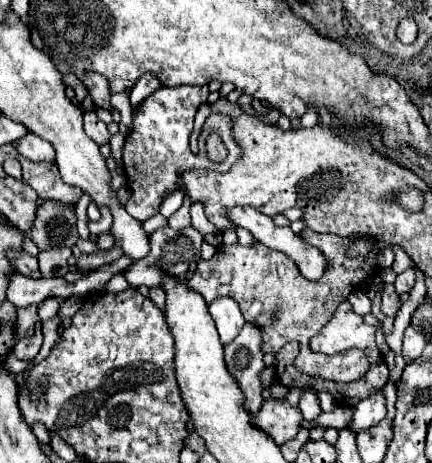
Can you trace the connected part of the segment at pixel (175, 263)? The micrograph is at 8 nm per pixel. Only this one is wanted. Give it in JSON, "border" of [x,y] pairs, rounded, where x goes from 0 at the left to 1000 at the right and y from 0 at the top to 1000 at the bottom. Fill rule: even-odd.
{"border":[[[377,488],[368,497],[359,497],[345,510],[345,527],[350,527],[350,544],[345,553],[331,562],[331,570],[308,570],[303,579],[289,583],[289,600],[303,618],[345,618],[359,622],[373,609],[373,587],[387,587],[396,596],[419,596],[428,592],[442,570],[465,562],[465,527],[470,527],[470,510],[447,492],[447,488],[428,488],[419,497],[400,497],[396,488]]]}

